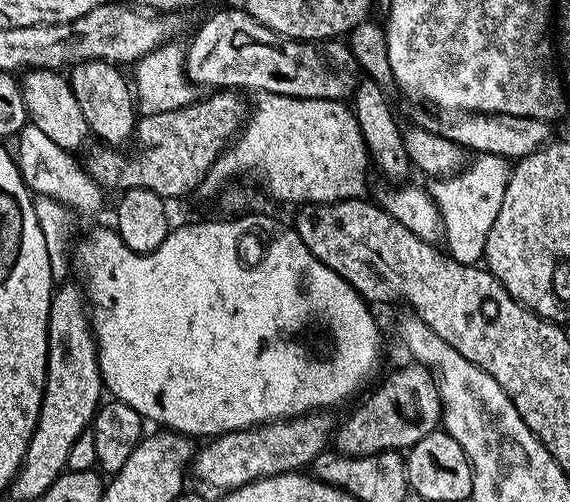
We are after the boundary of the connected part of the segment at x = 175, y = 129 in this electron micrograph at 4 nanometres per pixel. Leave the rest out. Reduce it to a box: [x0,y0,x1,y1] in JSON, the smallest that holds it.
[83,91,247,199]

